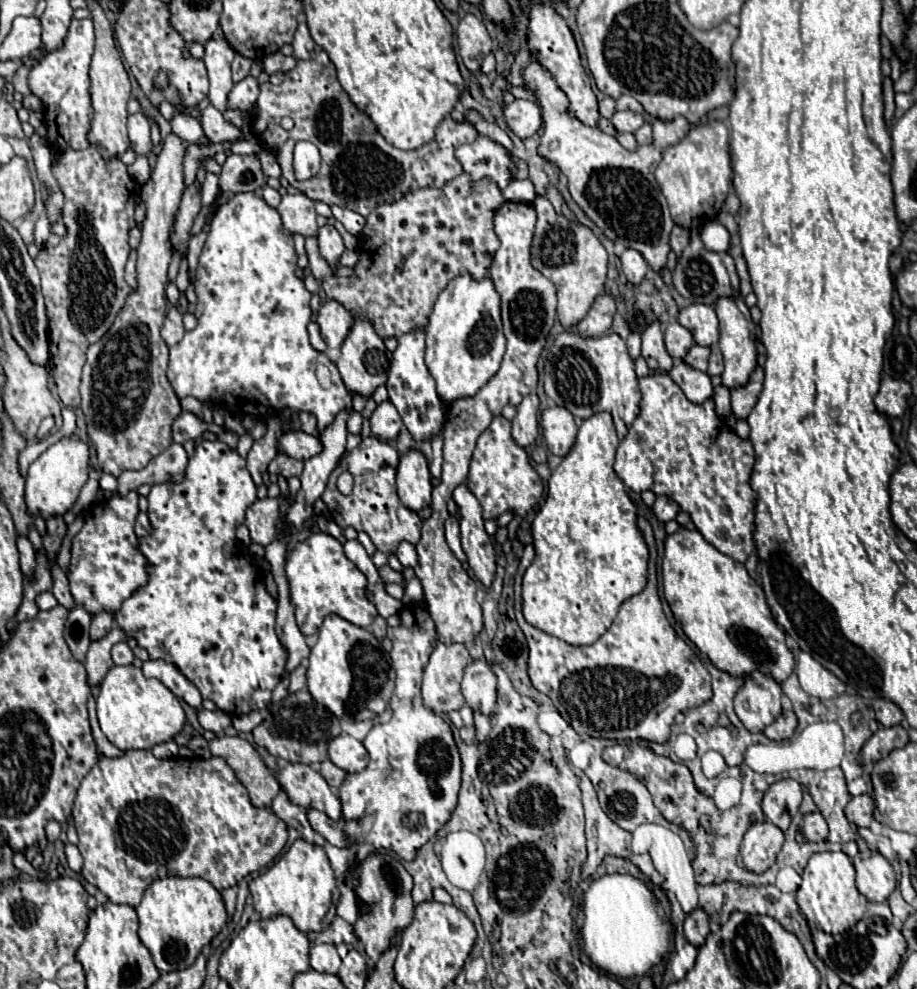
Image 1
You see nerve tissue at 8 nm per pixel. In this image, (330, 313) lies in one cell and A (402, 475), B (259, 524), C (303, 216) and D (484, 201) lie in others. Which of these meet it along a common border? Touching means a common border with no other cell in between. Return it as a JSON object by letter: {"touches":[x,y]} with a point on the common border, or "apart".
{"A":"apart","B":"apart","C":"apart","D":{"touches":[343,305]}}

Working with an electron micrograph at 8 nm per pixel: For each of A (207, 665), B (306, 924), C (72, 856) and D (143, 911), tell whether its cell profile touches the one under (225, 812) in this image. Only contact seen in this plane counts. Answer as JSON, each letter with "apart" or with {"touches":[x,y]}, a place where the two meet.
{"A":"apart","B":{"touches":[268,866]},"C":{"touches":[81,857]},"D":{"touches":[180,876]}}

